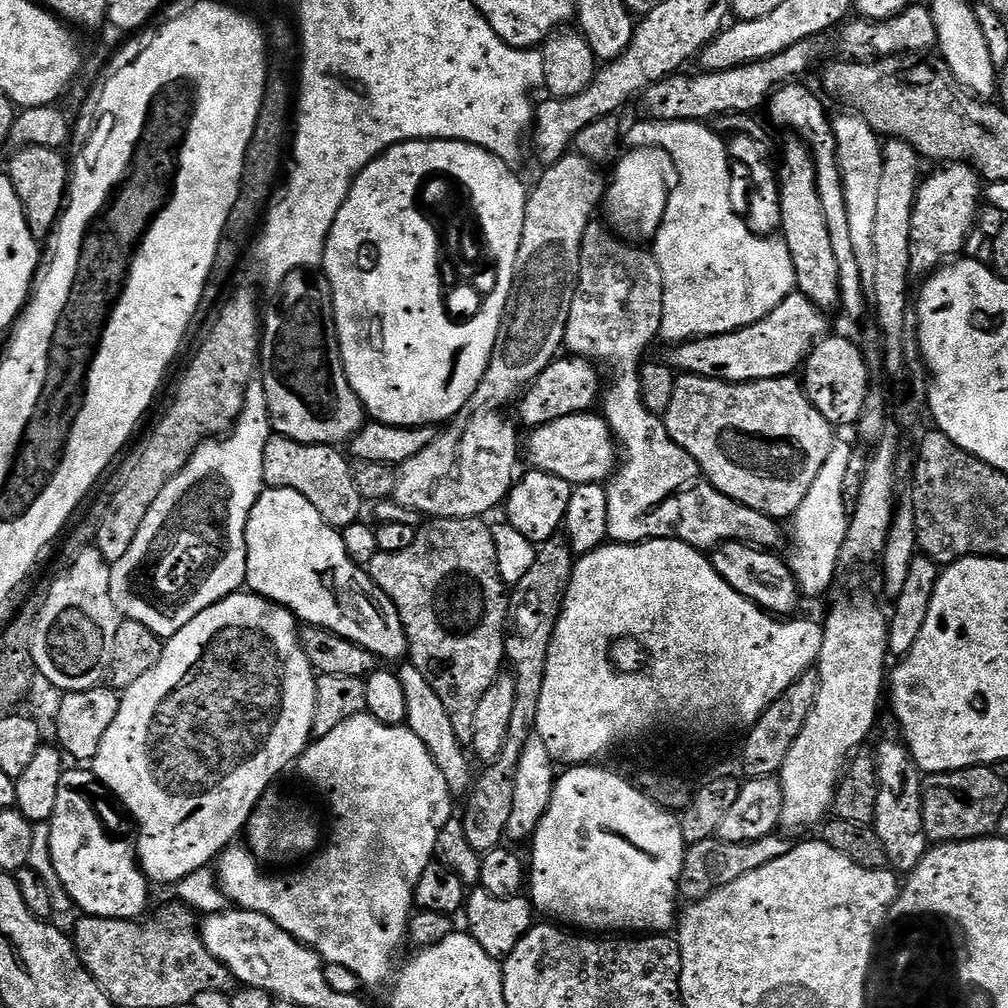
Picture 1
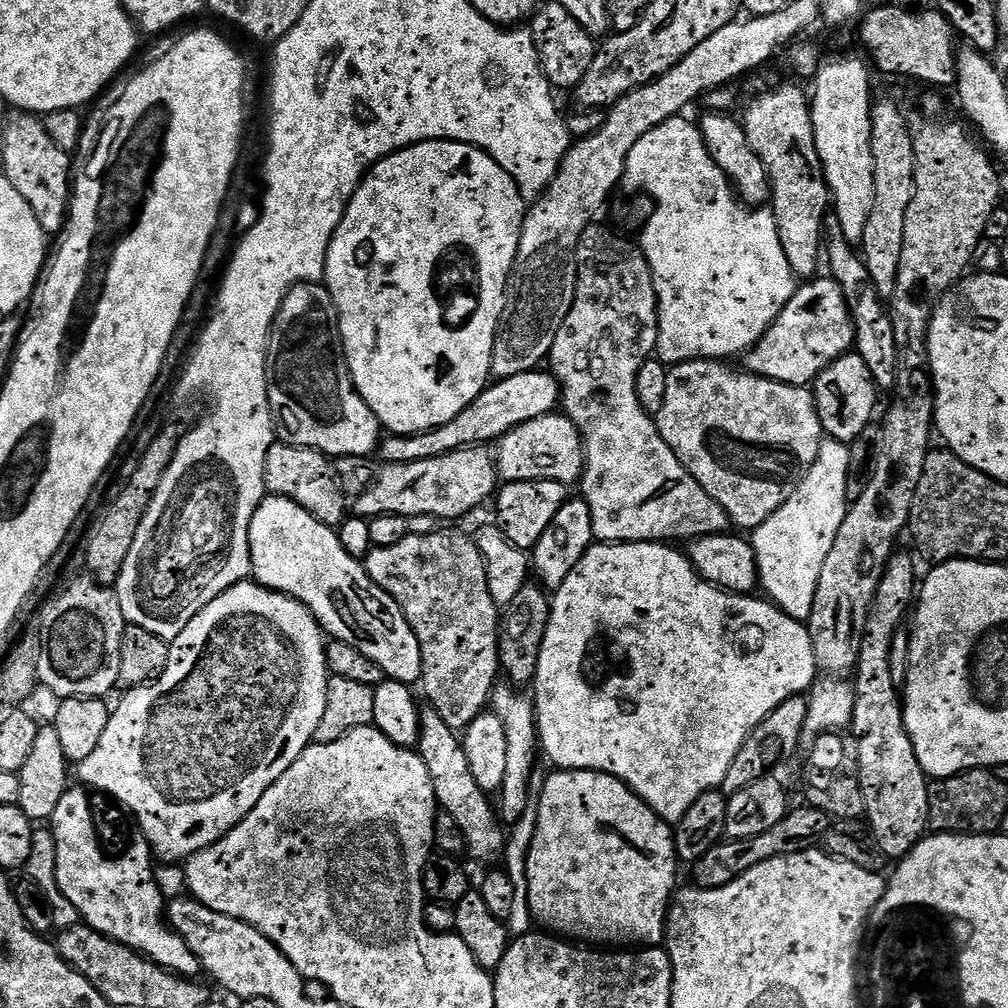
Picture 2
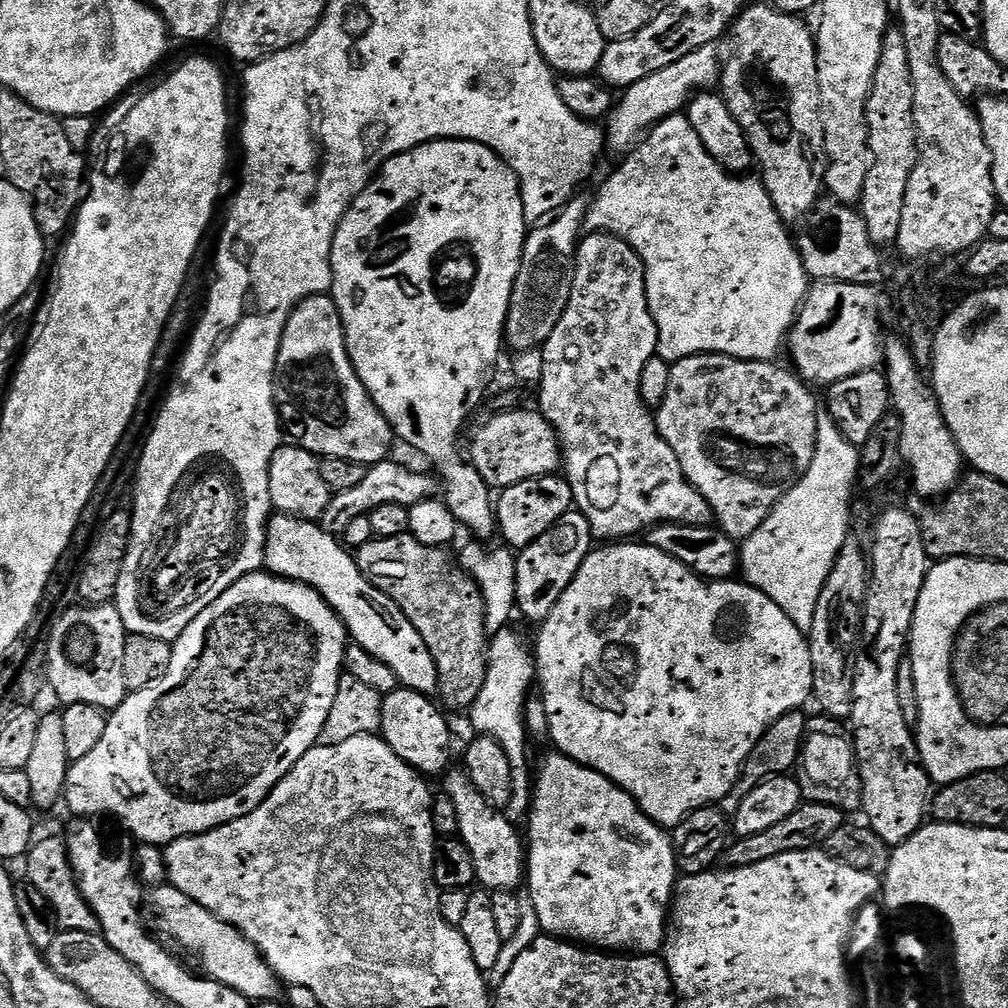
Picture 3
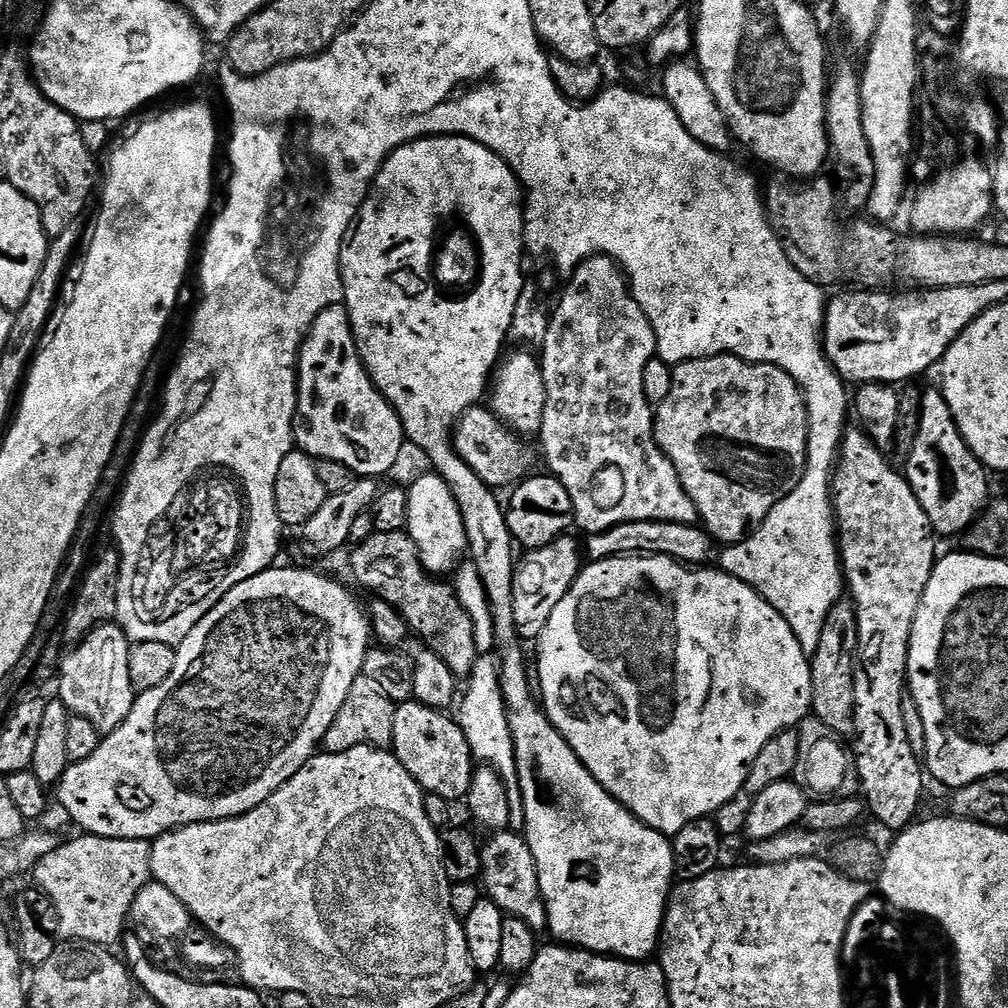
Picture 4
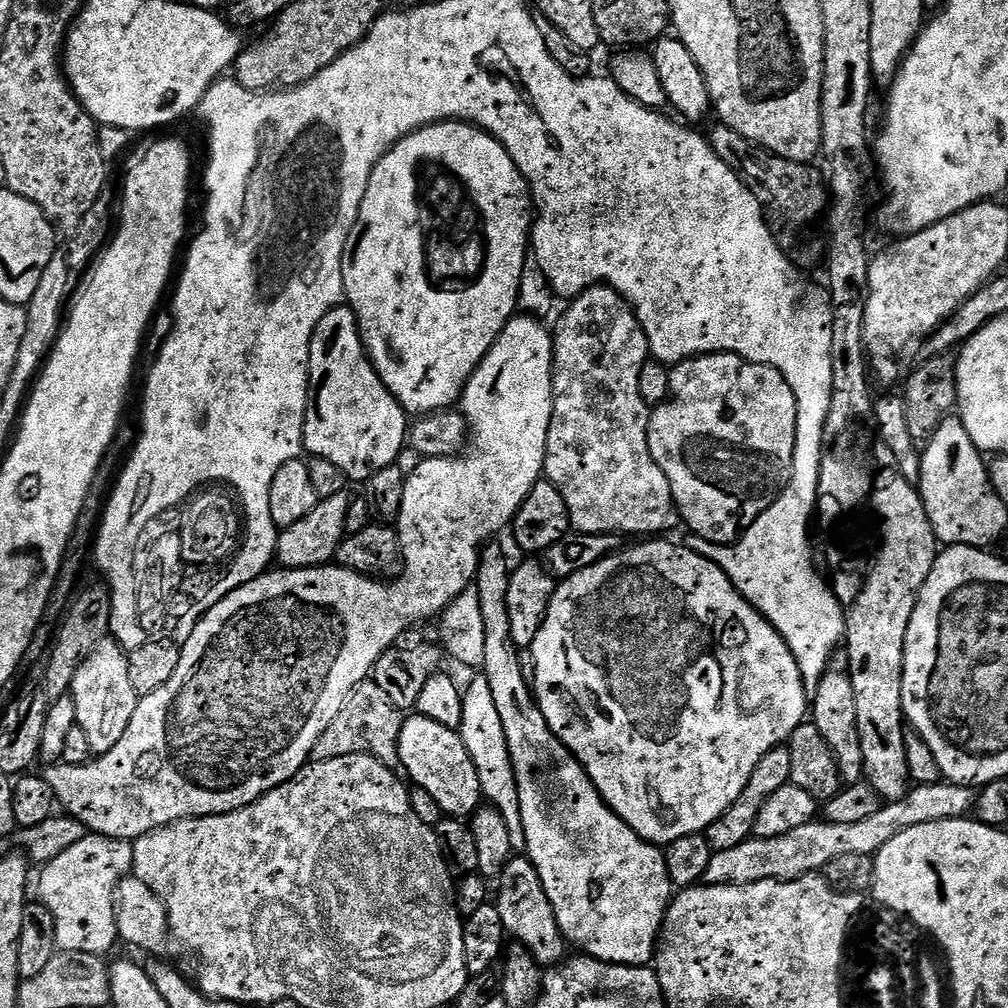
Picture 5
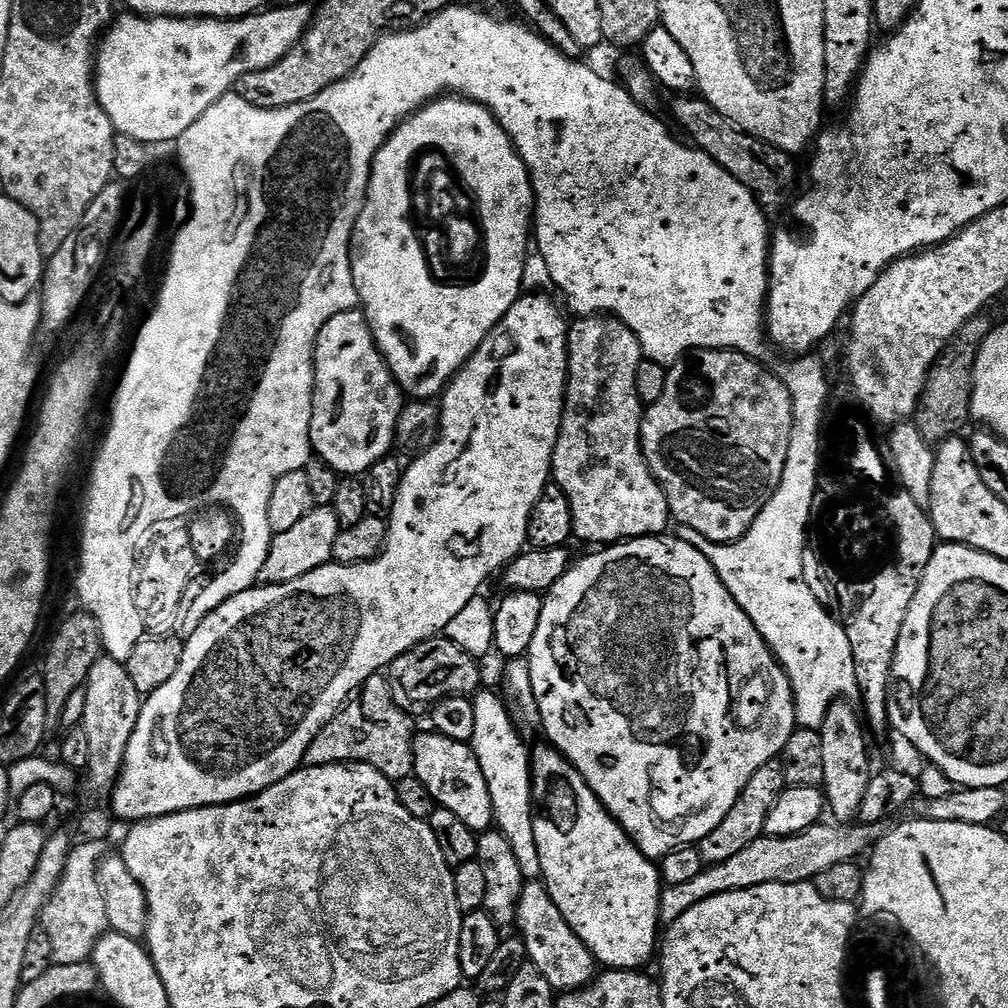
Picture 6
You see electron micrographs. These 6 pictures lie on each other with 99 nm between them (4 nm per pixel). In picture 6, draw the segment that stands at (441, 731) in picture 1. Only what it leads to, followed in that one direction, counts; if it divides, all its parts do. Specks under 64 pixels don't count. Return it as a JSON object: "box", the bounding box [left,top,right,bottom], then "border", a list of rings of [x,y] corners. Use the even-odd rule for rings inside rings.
{"box":[515,882,598,994],"border":[[[528,882],[520,891],[516,902],[515,931],[524,941],[528,951],[528,960],[538,970],[542,970],[542,978],[550,982],[550,986],[560,994],[575,992],[591,984],[598,972],[598,962],[592,957],[592,951],[570,930],[566,918],[562,918],[562,910],[554,906],[554,898],[548,896],[548,890],[540,882]]]}

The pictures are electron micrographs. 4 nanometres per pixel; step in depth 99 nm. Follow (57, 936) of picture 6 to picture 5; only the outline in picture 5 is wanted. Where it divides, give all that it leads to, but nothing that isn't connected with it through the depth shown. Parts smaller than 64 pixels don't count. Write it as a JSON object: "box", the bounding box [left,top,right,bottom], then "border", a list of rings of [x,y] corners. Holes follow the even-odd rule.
{"box":[38,834,134,957],"border":[[[89,834],[82,838],[82,842],[74,842],[74,846],[70,846],[70,850],[58,854],[58,858],[54,858],[49,864],[43,865],[39,869],[40,896],[38,896],[38,900],[54,916],[56,947],[59,951],[81,952],[103,957],[104,952],[111,950],[112,944],[108,941],[108,932],[110,936],[110,921],[114,916],[116,888],[121,880],[132,872],[132,863],[134,862],[132,845],[133,841],[130,840]]]}

